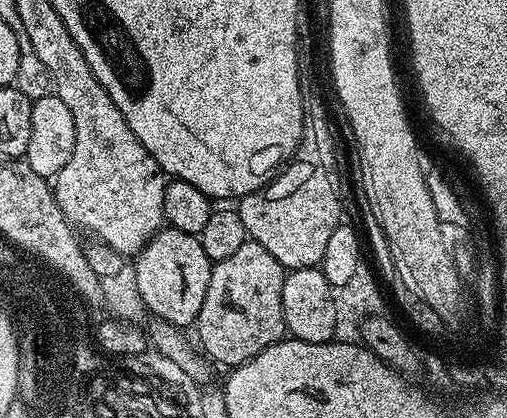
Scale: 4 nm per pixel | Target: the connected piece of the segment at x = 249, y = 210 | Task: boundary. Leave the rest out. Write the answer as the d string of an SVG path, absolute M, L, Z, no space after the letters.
M301 158L288 163L264 188L242 197L237 211L248 237L265 246L284 270L322 265L325 240L307 238L307 164Z

